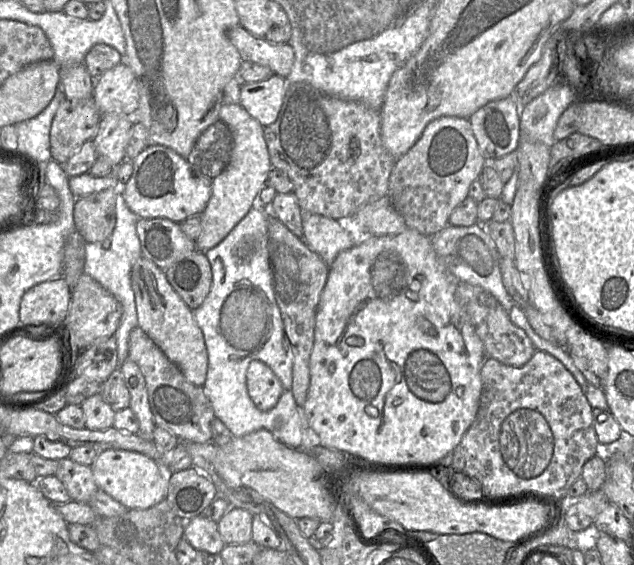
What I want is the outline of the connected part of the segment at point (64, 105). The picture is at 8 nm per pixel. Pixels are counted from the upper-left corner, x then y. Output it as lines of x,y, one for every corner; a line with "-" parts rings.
63,98
50,129
51,157
65,163
86,141
96,135
102,113
92,98
68,100

